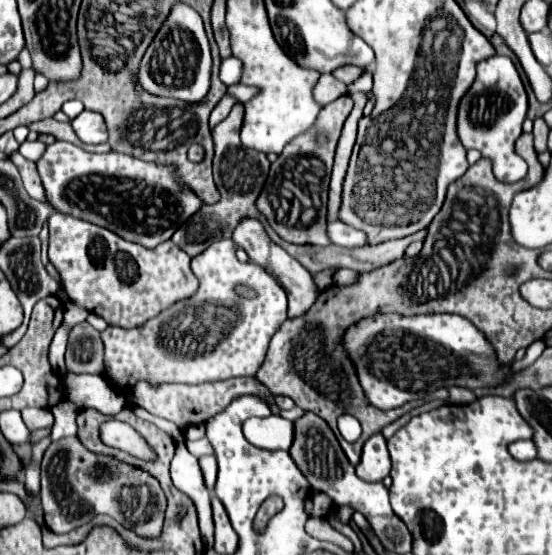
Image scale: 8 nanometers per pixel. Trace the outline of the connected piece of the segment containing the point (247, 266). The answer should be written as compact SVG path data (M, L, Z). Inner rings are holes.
M220 239L214 241L204 253L192 259L192 271L200 281L200 287L194 297L180 301L180 305L174 305L160 313L158 317L150 319L144 327L138 329L120 329L120 327L108 327L102 333L104 341L104 357L106 357L106 377L112 381L112 385L126 393L126 389L132 389L136 381L146 379L150 383L204 383L204 381L226 381L232 377L254 377L254 343L270 343L272 335L278 331L278 327L287 319L287 296L280 283L260 269L256 263L240 263L236 259L236 243L232 239ZM234 285L250 285L256 291L254 299L242 299L236 297ZM212 309L228 309L236 311L240 317L212 317L214 313L208 313Z

